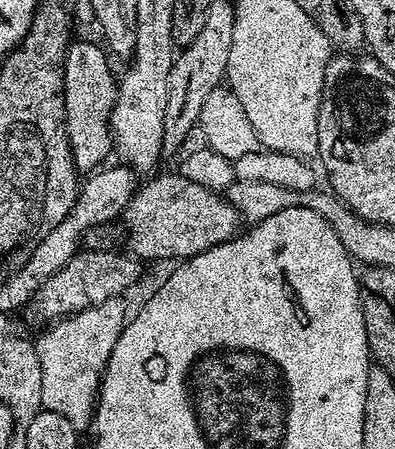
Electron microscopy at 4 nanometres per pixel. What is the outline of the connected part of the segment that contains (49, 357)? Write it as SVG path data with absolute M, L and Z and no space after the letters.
M112 297L84 313L75 313L50 324L35 344L41 364L41 408L46 413L63 415L79 431L95 421L97 398L105 365L127 320L124 300Z

